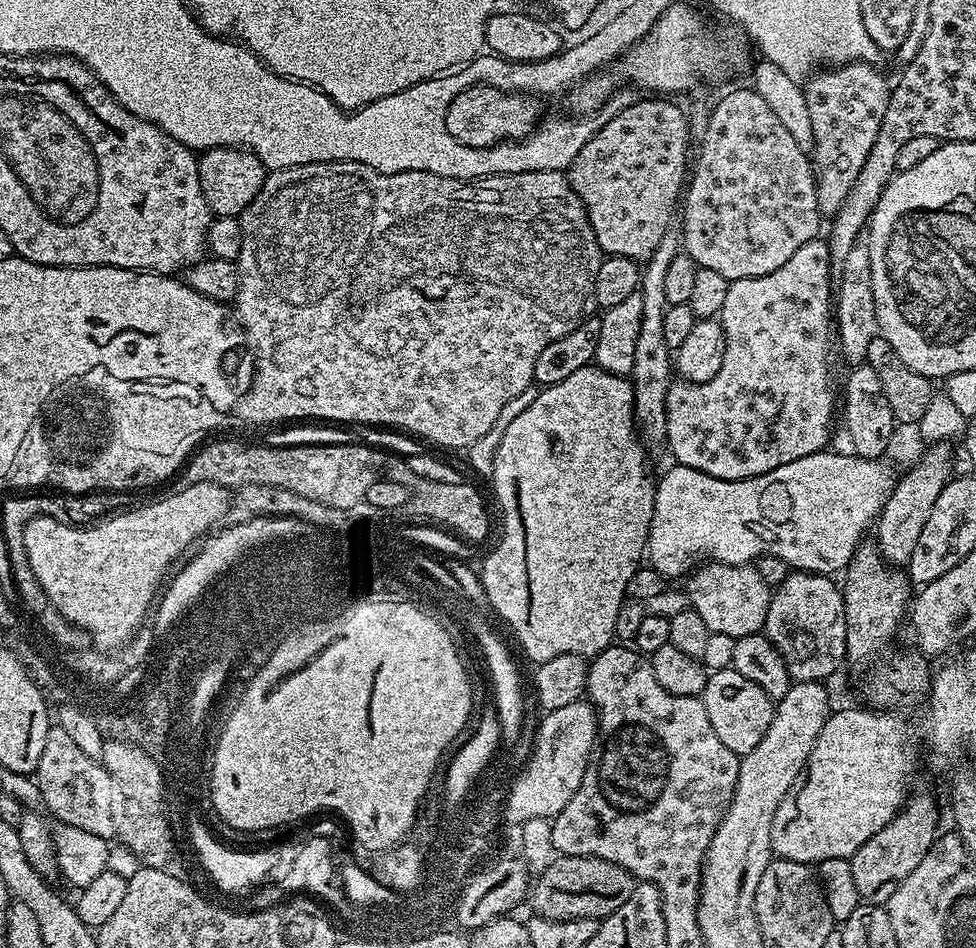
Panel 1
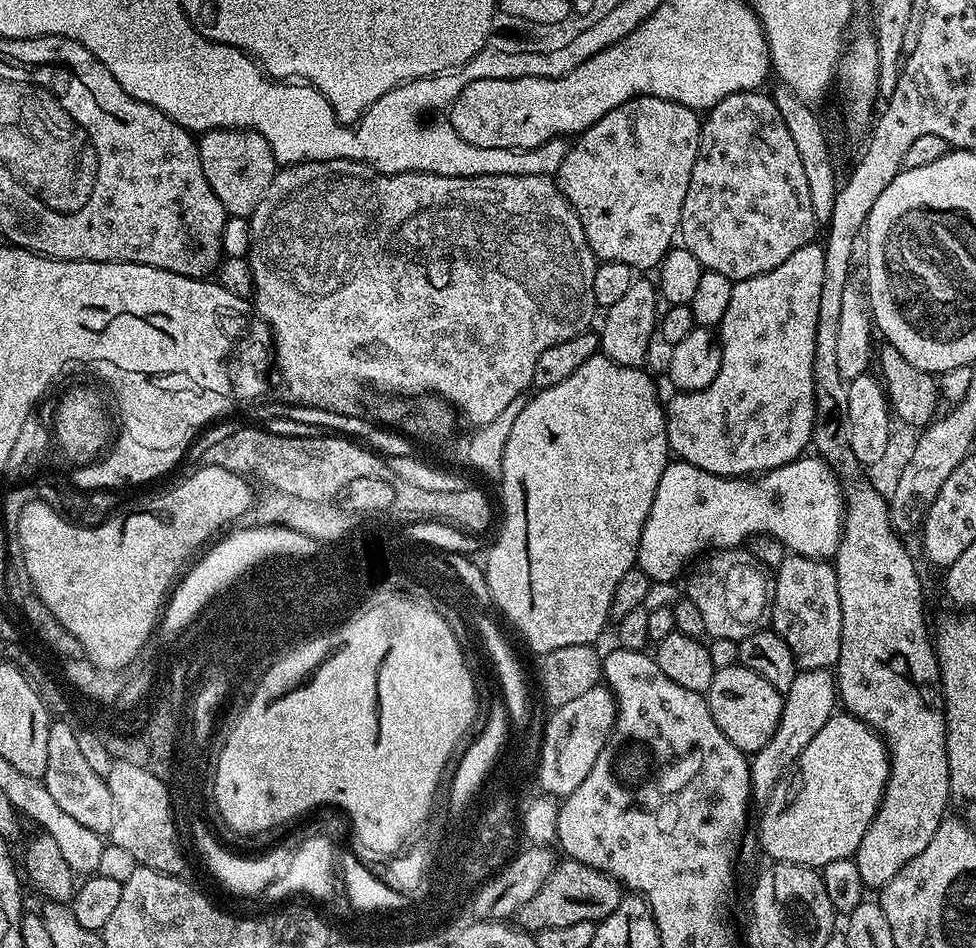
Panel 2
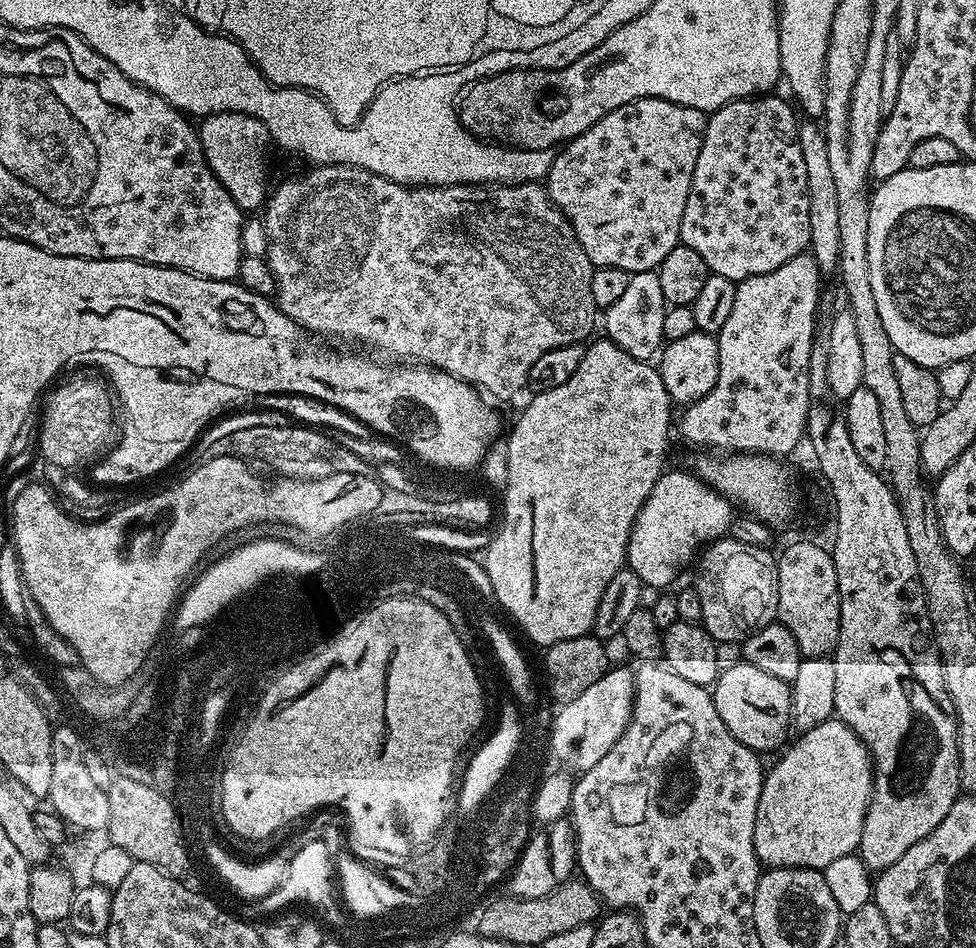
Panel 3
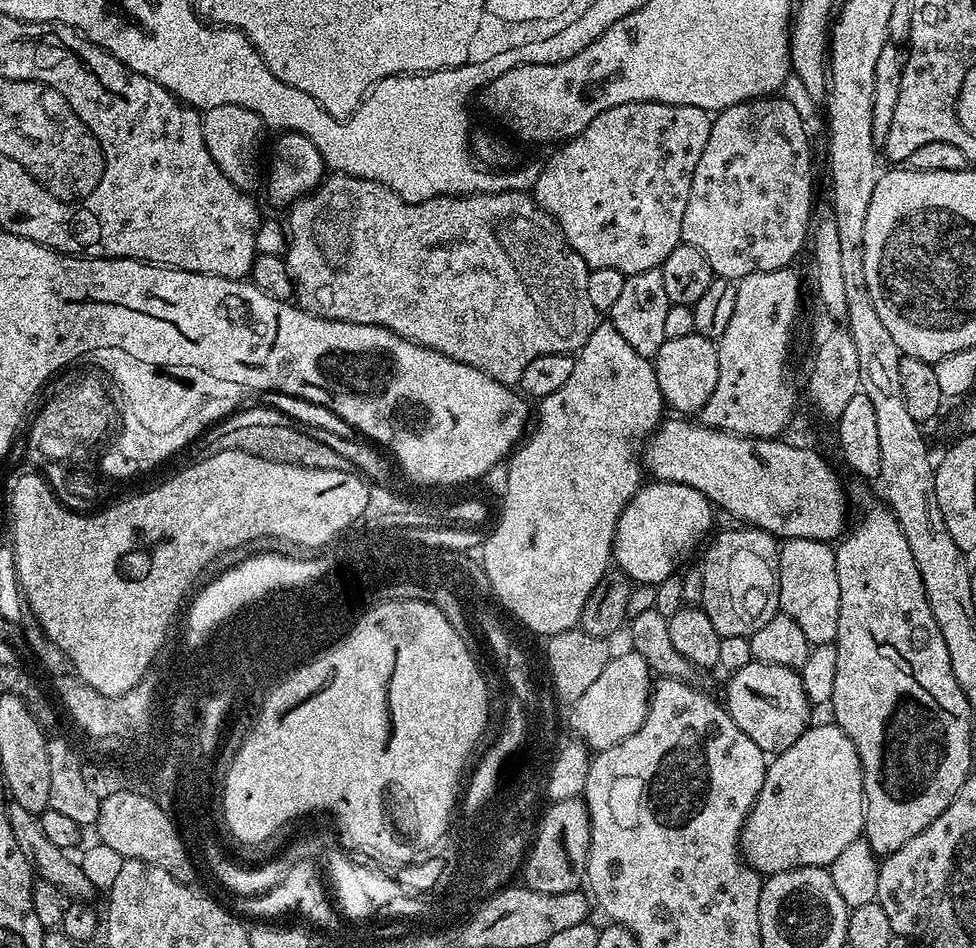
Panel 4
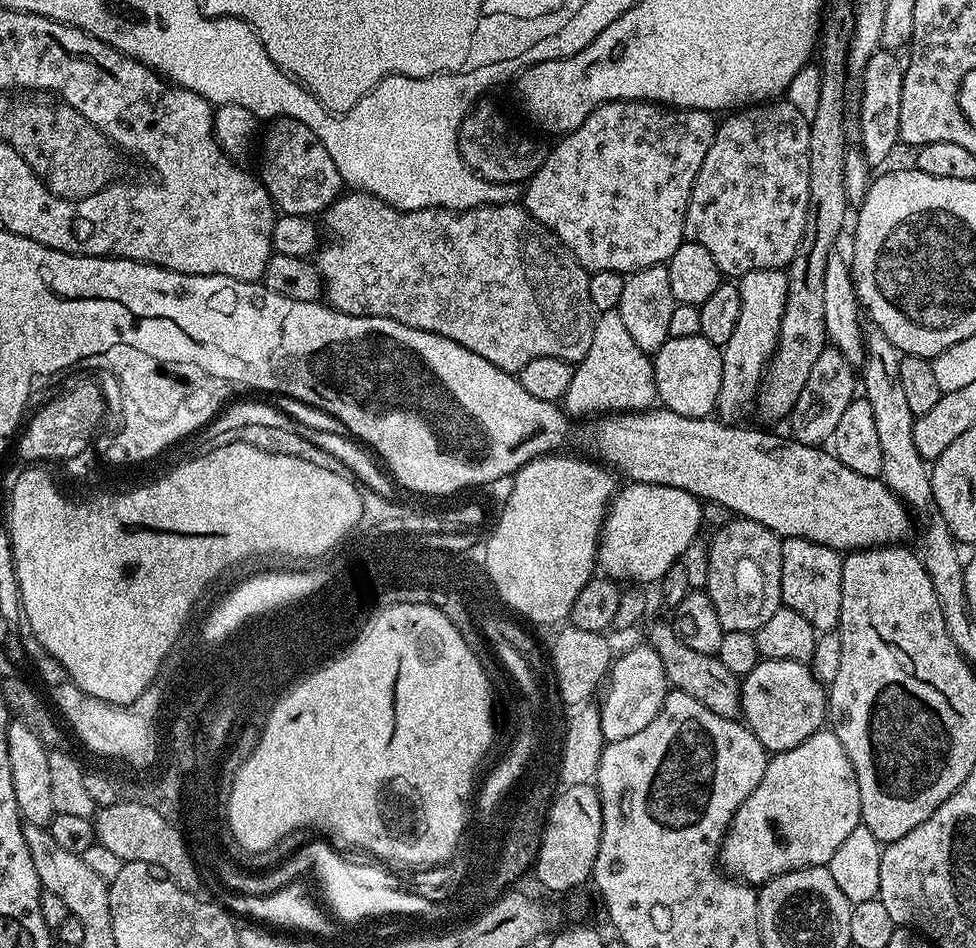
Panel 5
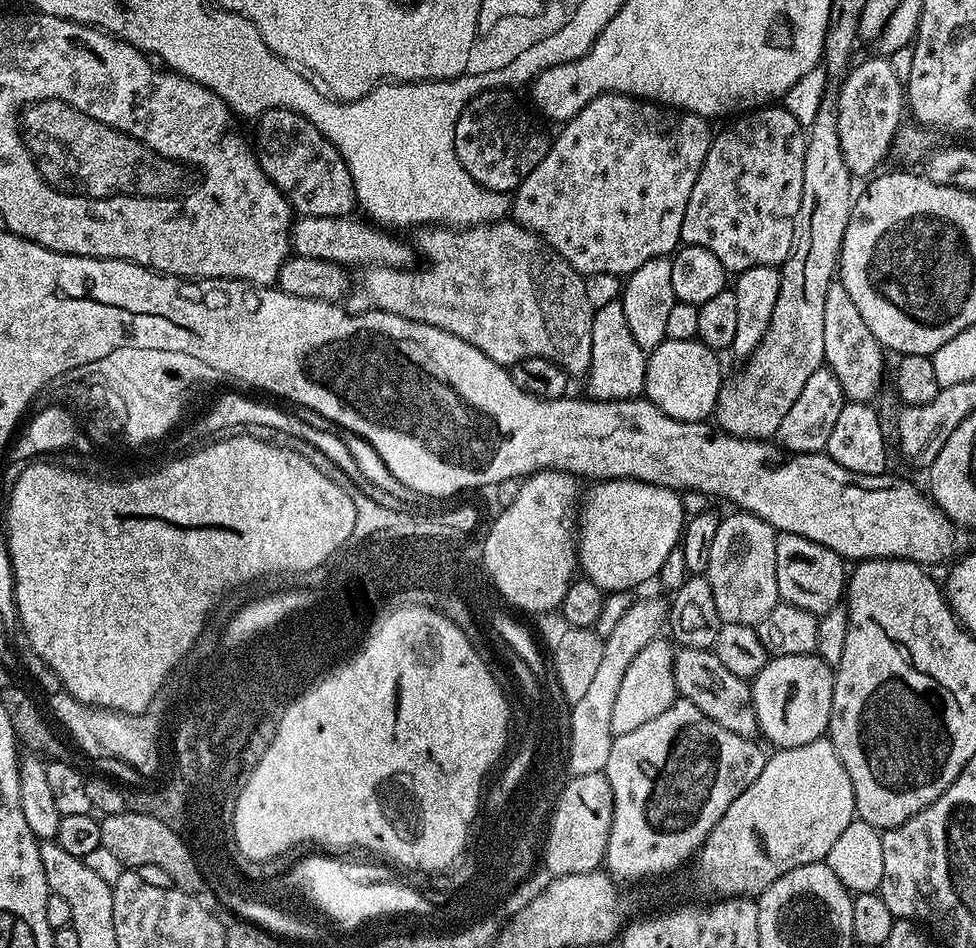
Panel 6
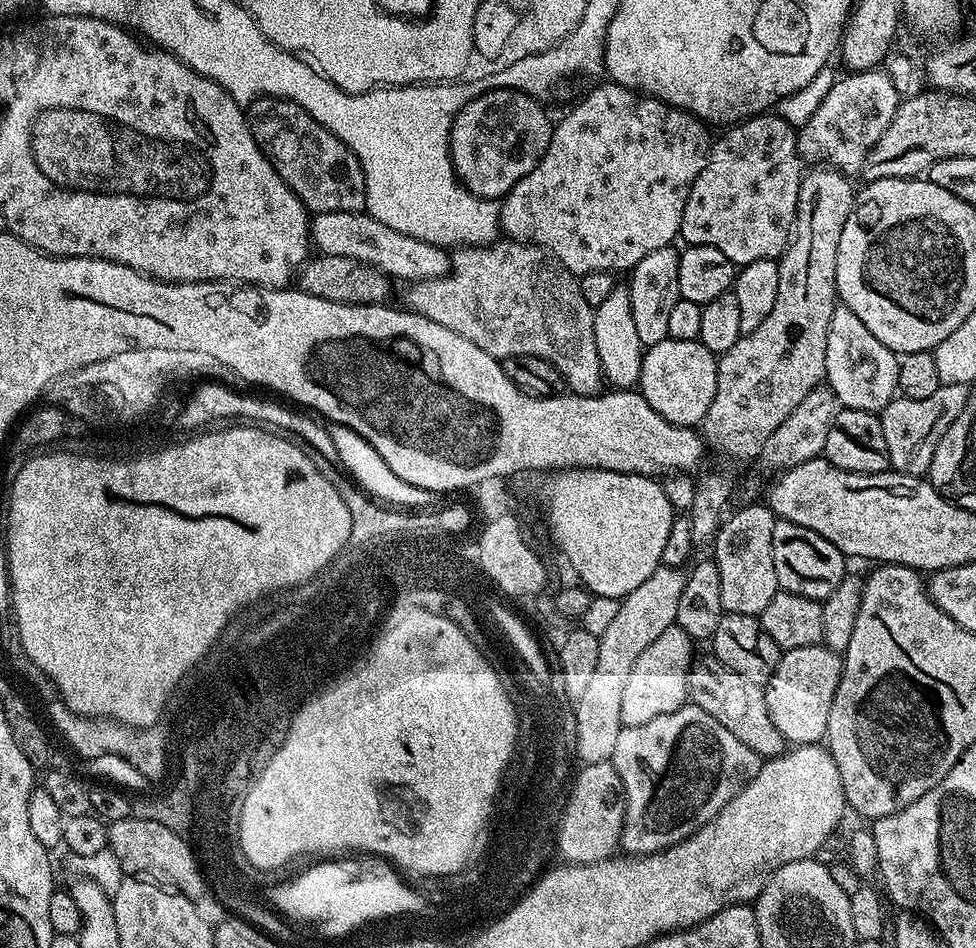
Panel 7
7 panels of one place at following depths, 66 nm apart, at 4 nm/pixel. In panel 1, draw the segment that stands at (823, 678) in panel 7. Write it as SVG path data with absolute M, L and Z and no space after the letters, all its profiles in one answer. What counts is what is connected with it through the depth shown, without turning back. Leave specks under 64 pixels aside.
M732 667L723 668L721 672L714 672L709 675L704 694L702 697L706 706L706 715L710 717L710 726L714 726L714 734L718 734L718 739L722 746L727 746L729 750L734 750L738 757L750 754L758 742L762 742L762 734L770 727L774 702L758 686L758 682L750 682L750 678L742 678Z

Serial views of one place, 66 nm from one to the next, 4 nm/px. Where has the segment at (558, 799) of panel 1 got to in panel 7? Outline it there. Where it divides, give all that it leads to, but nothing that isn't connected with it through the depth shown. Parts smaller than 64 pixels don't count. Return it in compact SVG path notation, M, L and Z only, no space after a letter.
M673 626L662 630L662 634L658 634L658 638L654 638L654 642L638 654L638 662L634 662L634 670L630 670L630 679L622 693L623 727L642 726L642 722L650 722L650 718L658 718L684 707L688 700L688 674L694 663L692 647L692 637Z

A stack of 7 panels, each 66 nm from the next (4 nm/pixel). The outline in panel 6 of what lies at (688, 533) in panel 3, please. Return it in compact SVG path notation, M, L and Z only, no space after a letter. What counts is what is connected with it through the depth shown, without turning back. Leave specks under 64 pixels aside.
M601 480L593 483L592 488L583 493L582 503L578 508L578 568L587 579L592 580L598 587L603 589L605 593L612 592L627 592L635 590L639 584L644 584L647 580L655 581L659 577L662 570L662 562L666 562L666 554L670 554L670 550L674 550L681 543L684 535L684 525L686 523L686 515L683 510L683 502L681 500L681 493L671 488L659 488L653 484L646 482L638 482L637 480Z

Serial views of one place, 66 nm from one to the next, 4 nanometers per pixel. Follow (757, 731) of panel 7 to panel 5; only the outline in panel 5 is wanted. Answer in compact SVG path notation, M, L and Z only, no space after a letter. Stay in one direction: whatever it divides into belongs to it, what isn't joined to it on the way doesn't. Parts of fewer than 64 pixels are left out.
M668 622L650 625L646 643L655 650L658 658L662 658L662 670L666 670L668 683L675 691L690 694L690 698L698 698L706 710L714 710L714 714L722 714L722 718L735 720L741 715L741 681L730 670L726 670L726 666L722 666L719 655L698 654L698 650L690 650L686 642L676 637L675 630Z

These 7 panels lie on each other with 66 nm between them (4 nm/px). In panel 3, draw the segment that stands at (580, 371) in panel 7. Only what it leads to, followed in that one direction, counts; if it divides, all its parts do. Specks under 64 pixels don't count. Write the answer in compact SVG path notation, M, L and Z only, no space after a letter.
M321 164L319 166L309 167L309 172L305 176L296 176L293 180L284 180L274 191L267 197L266 203L262 208L262 223L266 234L268 235L268 250L266 259L270 270L276 279L276 295L275 303L287 314L292 321L301 329L309 328L312 332L324 336L341 336L344 340L361 340L364 344L377 344L380 348L385 348L388 352L400 356L401 361L419 362L430 368L440 368L443 372L449 372L451 376L457 376L460 380L465 380L467 384L479 390L481 393L489 392L492 396L497 396L500 400L508 400L515 392L525 391L528 383L528 375L530 374L530 366L534 366L534 362L538 362L538 358L542 358L542 354L546 354L546 350L558 350L558 346L570 346L571 344L584 344L585 341L593 335L592 319L597 319L598 309L594 302L594 294L590 294L590 278L594 271L594 265L590 262L590 258L586 258L586 250L582 250L582 242L578 242L578 238L574 234L574 230L570 226L570 222L562 214L562 210L548 196L547 187L543 183L532 183L524 185L504 185L504 184L450 184L440 187L411 187L407 184L399 184L391 181L388 177L380 177L370 170L362 170L355 168L349 164Z

